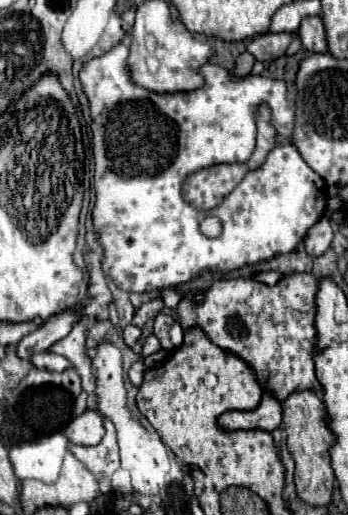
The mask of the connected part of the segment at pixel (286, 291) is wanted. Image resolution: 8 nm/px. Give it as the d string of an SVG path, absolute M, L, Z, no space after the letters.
M285 274L275 286L267 286L251 278L215 280L209 288L199 292L203 292L201 302L195 302L197 290L191 290L177 304L175 312L185 330L191 326L199 326L217 346L243 358L255 370L261 388L271 392L279 402L283 402L289 394L307 388L321 394L321 384L315 376L315 366L313 366L313 350L315 350L313 318L315 318L315 294L317 294L317 278L313 274Z

